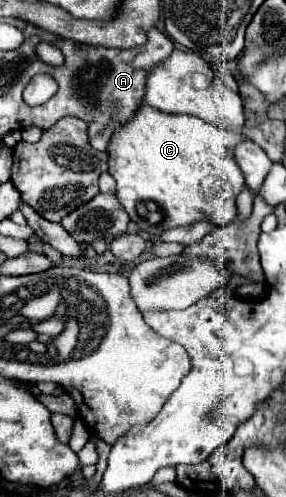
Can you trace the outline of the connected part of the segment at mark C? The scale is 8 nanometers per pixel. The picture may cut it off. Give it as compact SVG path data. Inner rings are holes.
M143 104L135 118L121 130L117 130L109 142L109 174L117 180L115 196L127 210L129 218L149 234L159 236L165 230L177 226L189 226L195 222L213 222L215 226L227 226L237 216L237 194L243 190L245 180L239 164L235 162L233 148L245 140L243 134L221 130L207 124L195 116L183 114L163 114L155 108Z

